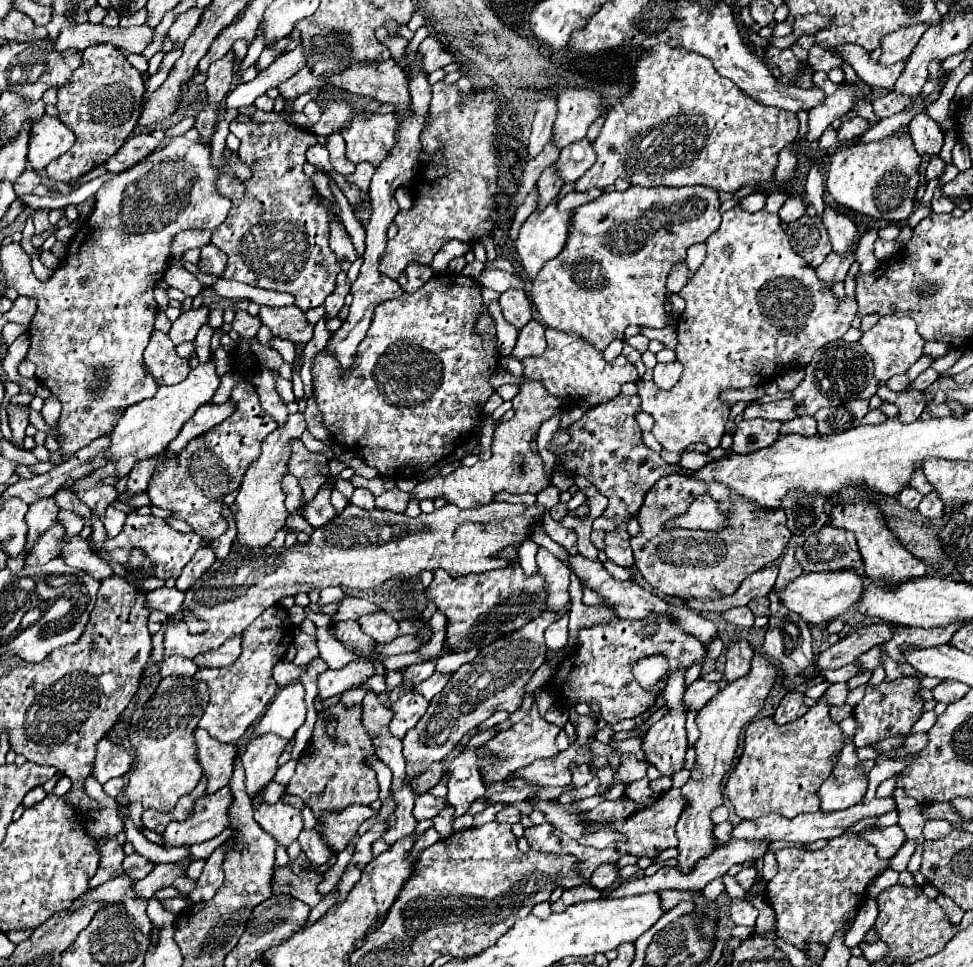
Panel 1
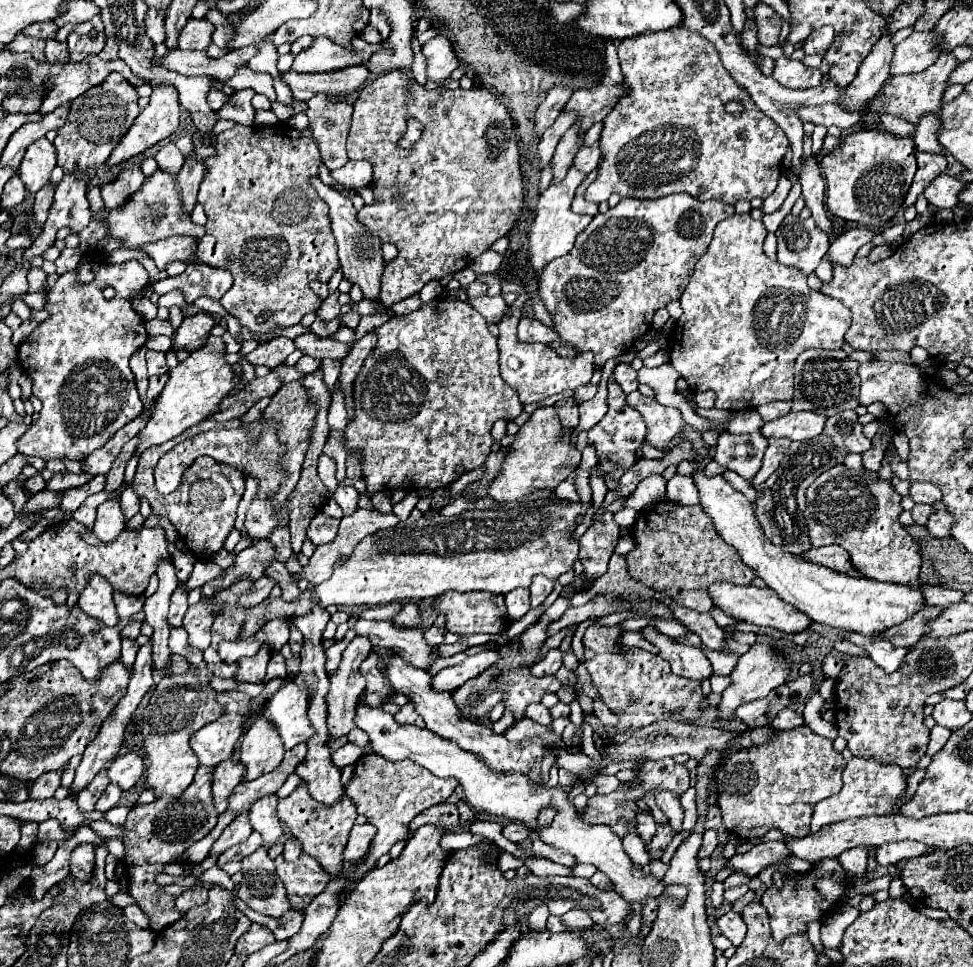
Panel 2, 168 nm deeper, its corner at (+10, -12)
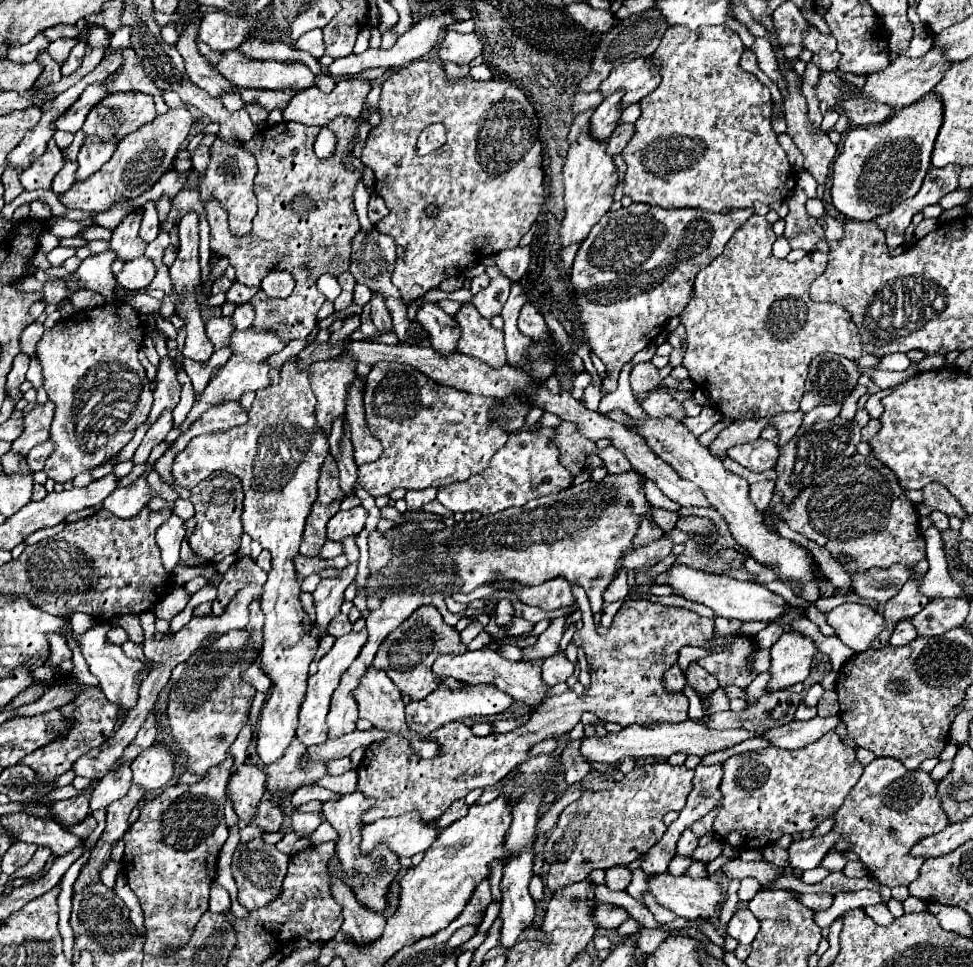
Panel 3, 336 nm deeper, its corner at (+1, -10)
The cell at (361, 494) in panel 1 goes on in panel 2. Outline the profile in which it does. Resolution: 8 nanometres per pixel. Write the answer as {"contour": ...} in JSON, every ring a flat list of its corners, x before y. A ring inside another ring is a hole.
{"contour":[[339,484,337,490,335,490,335,494,333,494,333,498,337,500,337,504,341,506,341,510,343,510,345,516,349,516,349,514,353,514,353,512,357,510,359,492,357,492,353,486,343,486,343,484]]}

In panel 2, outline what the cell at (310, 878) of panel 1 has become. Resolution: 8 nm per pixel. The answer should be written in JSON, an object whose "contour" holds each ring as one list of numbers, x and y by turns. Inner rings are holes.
{"contour":[[257,848,241,862,243,880,239,884,239,898,255,912,281,918,289,908,289,898,281,878,275,872,275,864,267,856,267,848]]}

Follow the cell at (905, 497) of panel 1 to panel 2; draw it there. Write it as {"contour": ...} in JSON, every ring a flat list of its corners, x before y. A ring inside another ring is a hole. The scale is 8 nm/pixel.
{"contour":[[915,504,915,508,911,510,911,514,913,514,913,520,917,522,917,524,923,524,925,526,925,522,927,522,927,516,931,514,931,506,929,504]]}

